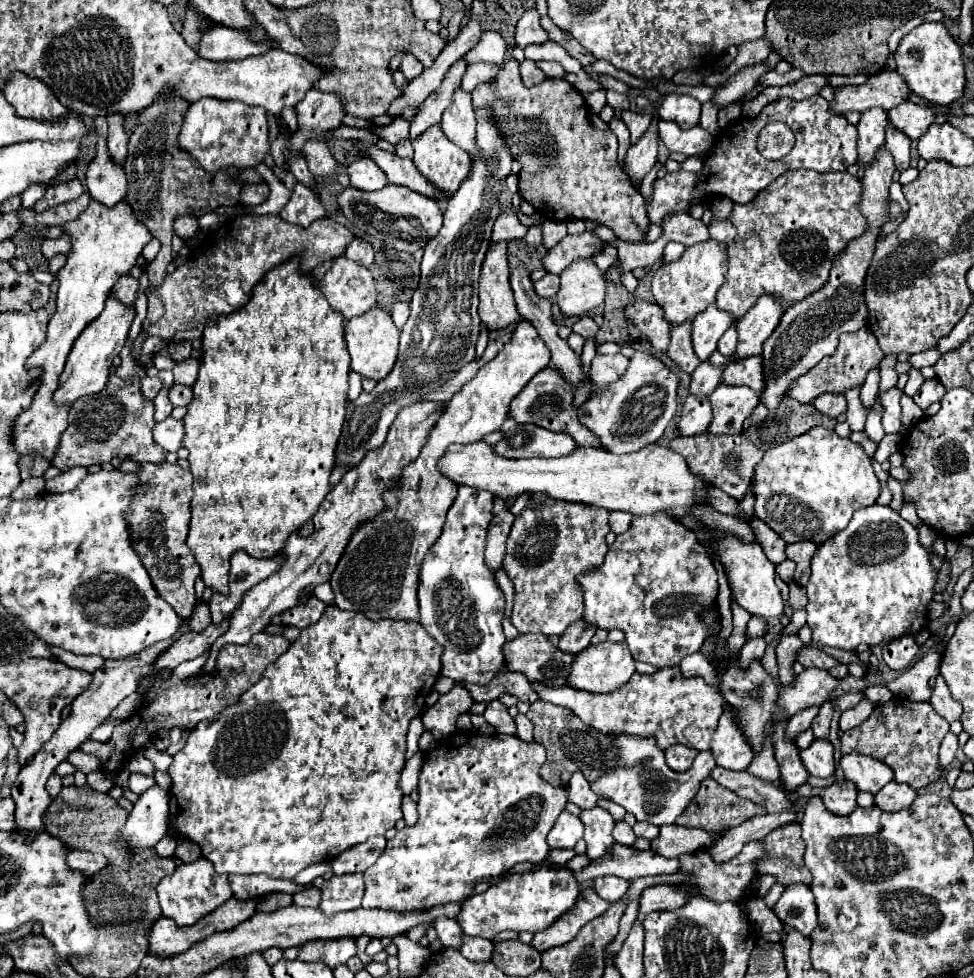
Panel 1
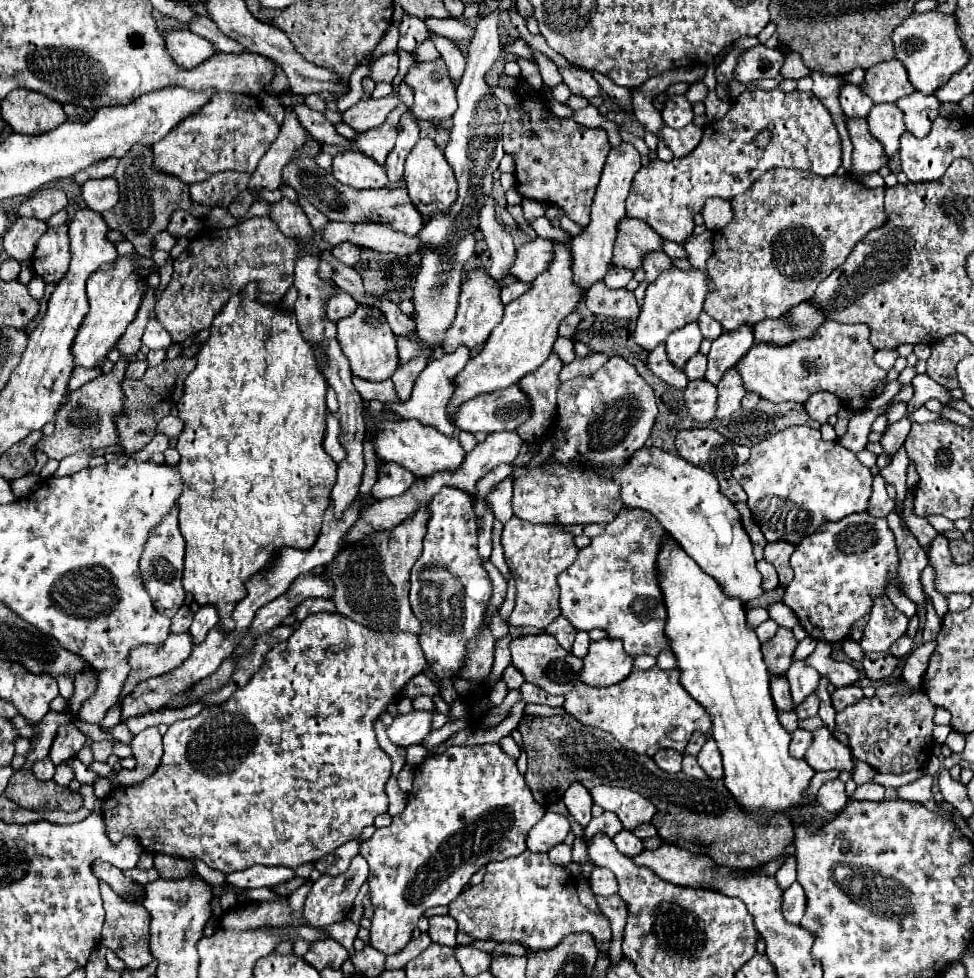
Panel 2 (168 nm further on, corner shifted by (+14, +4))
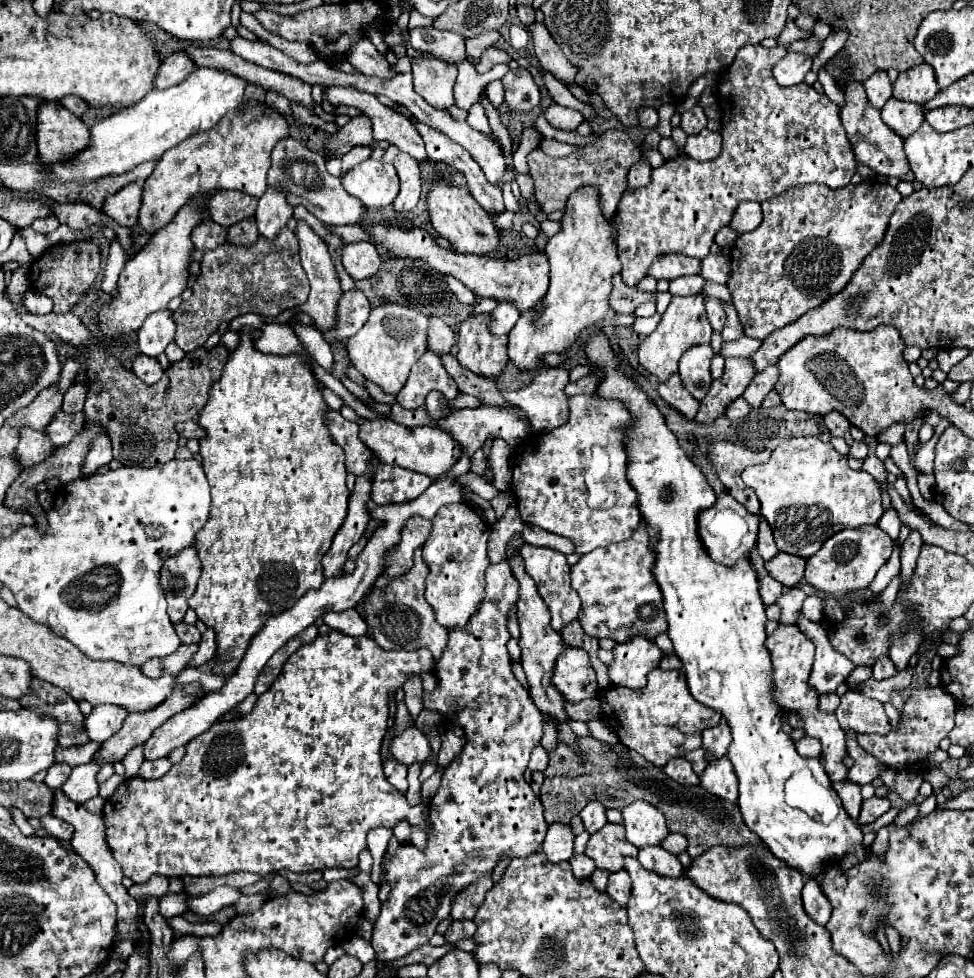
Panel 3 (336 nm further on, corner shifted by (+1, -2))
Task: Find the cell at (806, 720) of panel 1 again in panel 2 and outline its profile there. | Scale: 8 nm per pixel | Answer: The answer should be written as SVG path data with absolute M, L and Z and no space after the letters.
M796 660L788 674L786 674L788 682L790 682L790 692L792 692L792 700L798 706L800 702L804 702L810 694L814 694L814 690L818 688L820 682L820 674L806 664L806 660Z

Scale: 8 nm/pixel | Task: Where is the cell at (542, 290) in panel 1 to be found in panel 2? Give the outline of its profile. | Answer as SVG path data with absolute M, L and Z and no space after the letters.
M510 282L506 284L502 290L500 290L500 300L502 304L510 304L512 300L516 300L518 296L522 296L526 290L530 288L530 284L524 284L524 282Z

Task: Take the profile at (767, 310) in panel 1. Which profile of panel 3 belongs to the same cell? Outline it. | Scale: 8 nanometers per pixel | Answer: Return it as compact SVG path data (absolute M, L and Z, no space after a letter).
M725 358L725 370L719 380L711 382L707 396L701 400L701 408L697 412L699 422L713 422L723 414L723 408L743 394L743 388L755 376L751 358Z

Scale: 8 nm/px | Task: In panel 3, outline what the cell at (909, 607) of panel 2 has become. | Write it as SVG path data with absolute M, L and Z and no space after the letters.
M889 506L889 510L881 516L881 520L879 520L879 524L877 524L881 530L885 530L893 541L896 541L899 538L899 528L901 528L901 522L899 522L899 516L897 516L897 512L895 512L895 508L893 506Z

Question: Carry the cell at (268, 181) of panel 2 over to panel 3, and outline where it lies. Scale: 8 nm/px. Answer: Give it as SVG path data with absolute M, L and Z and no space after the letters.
M269 186L267 192L259 198L259 206L255 212L259 234L273 240L279 234L279 230L285 228L291 216L293 216L293 208L287 202L285 192L275 186Z

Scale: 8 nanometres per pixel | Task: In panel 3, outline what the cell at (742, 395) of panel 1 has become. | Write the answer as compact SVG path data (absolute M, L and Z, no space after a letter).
M767 366L763 372L757 372L755 378L749 382L749 386L743 392L743 398L751 408L759 408L763 398L773 390L775 380L779 376L779 370L775 366Z

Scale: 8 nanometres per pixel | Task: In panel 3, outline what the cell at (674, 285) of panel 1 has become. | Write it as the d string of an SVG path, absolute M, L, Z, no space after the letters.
M705 294L695 296L673 296L669 308L665 310L657 328L639 344L639 364L653 374L659 382L667 380L673 372L677 372L677 362L681 354L697 344L709 344L711 340L711 324L705 314Z

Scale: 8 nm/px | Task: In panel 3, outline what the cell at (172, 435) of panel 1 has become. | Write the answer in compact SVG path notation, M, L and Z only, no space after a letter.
M183 422L183 424L177 424L177 432L179 432L179 436L183 436L183 438L203 438L205 436L205 432L203 432L203 428L197 424L197 422Z

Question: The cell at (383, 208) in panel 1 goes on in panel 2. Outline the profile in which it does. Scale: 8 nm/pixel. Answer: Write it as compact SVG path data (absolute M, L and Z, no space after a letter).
M294 156L282 170L282 182L292 186L300 196L314 204L330 222L382 222L404 234L418 234L422 226L422 214L414 208L404 188L380 188L380 190L354 190L334 180L324 168L320 168L310 156Z

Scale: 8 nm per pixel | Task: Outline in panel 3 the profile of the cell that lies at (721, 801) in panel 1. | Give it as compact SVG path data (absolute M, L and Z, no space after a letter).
M593 736L577 738L579 750L573 750L565 742L557 742L553 752L549 752L549 762L545 768L545 780L541 784L541 800L545 808L545 820L549 824L563 822L569 824L571 816L579 814L587 800L601 800L605 808L621 810L623 804L633 800L645 800L659 808L667 818L667 828L679 832L687 838L687 854L691 858L701 856L701 852L713 846L759 846L763 844L741 818L739 806L727 802L719 796L707 794L701 786L683 786L671 780L661 768L649 764L635 750L625 748L625 744L605 744Z

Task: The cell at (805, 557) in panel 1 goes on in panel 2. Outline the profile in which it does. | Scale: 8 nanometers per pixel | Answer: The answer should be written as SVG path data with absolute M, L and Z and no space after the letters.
M774 542L774 544L766 544L764 548L764 560L770 562L780 578L780 586L788 586L792 582L792 568L790 568L790 556L794 552L794 546L790 546L788 542Z

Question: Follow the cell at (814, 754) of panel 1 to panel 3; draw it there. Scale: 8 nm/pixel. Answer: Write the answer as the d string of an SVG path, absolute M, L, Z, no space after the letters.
M805 736L805 738L801 738L801 740L797 742L797 752L799 752L801 756L805 756L805 758L819 758L819 754L821 754L821 744L819 744L819 740L815 740L815 738L811 738L811 736Z

